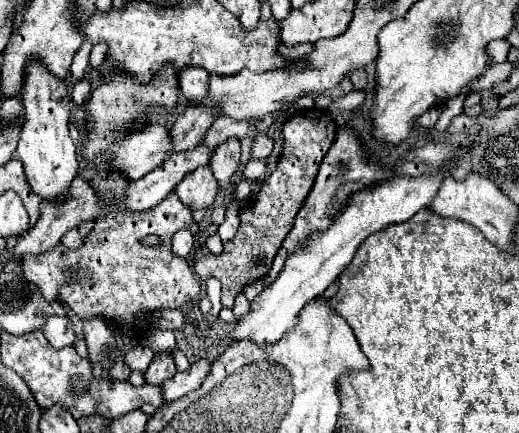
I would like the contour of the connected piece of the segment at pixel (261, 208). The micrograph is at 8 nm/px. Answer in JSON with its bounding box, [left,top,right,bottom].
[194,108,336,308]

